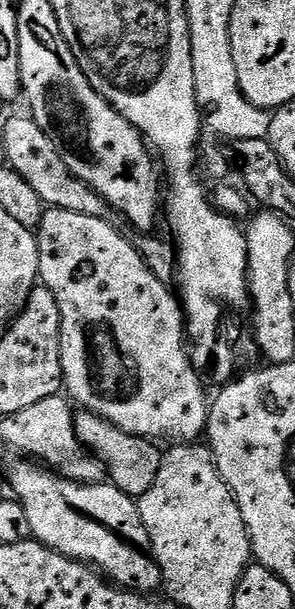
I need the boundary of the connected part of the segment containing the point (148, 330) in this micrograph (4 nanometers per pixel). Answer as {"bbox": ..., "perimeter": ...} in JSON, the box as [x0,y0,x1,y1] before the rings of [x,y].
{"bbox":[34,207,210,441],"perimeter":[[[48,207],[45,210],[39,227],[34,234],[38,245],[40,258],[39,282],[49,287],[54,293],[54,301],[58,301],[58,309],[62,313],[62,373],[64,374],[63,390],[67,398],[77,408],[94,413],[108,423],[114,424],[131,435],[138,435],[141,439],[160,441],[160,438],[172,439],[168,441],[196,441],[205,434],[208,425],[208,409],[210,395],[204,392],[204,383],[201,372],[197,371],[192,363],[189,344],[186,342],[186,316],[183,306],[165,280],[154,277],[154,273],[146,265],[146,261],[136,251],[135,242],[131,238],[123,239],[112,228],[113,224],[106,219],[98,217],[85,217],[83,213],[70,213],[70,209]]]}

